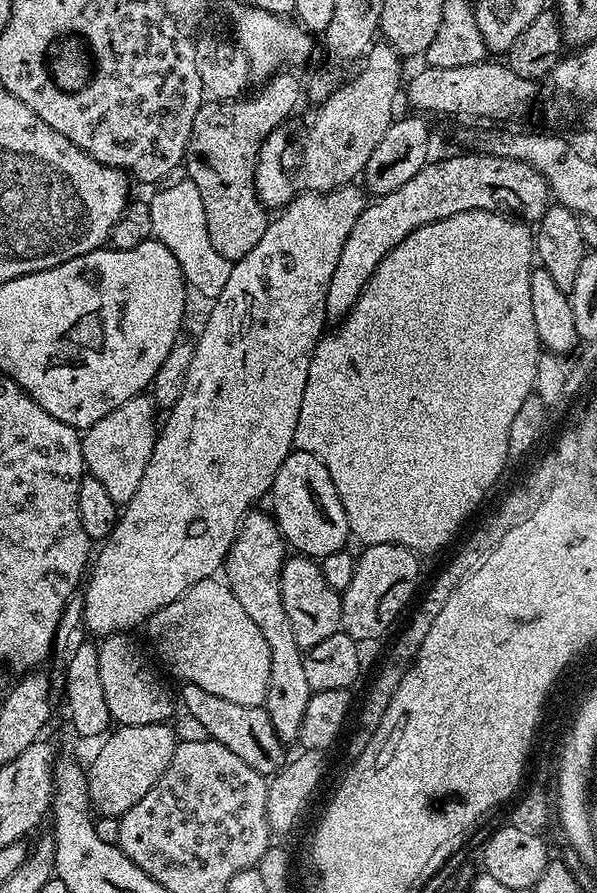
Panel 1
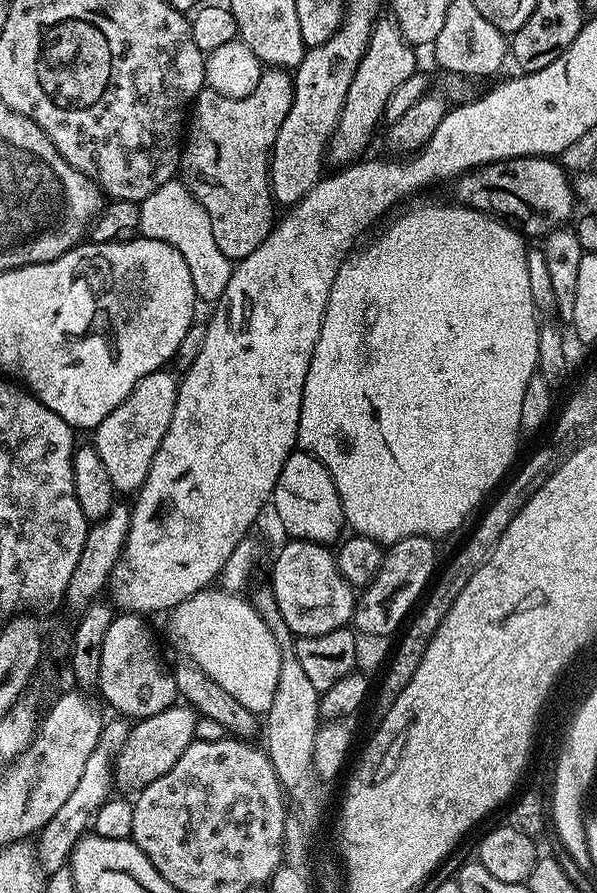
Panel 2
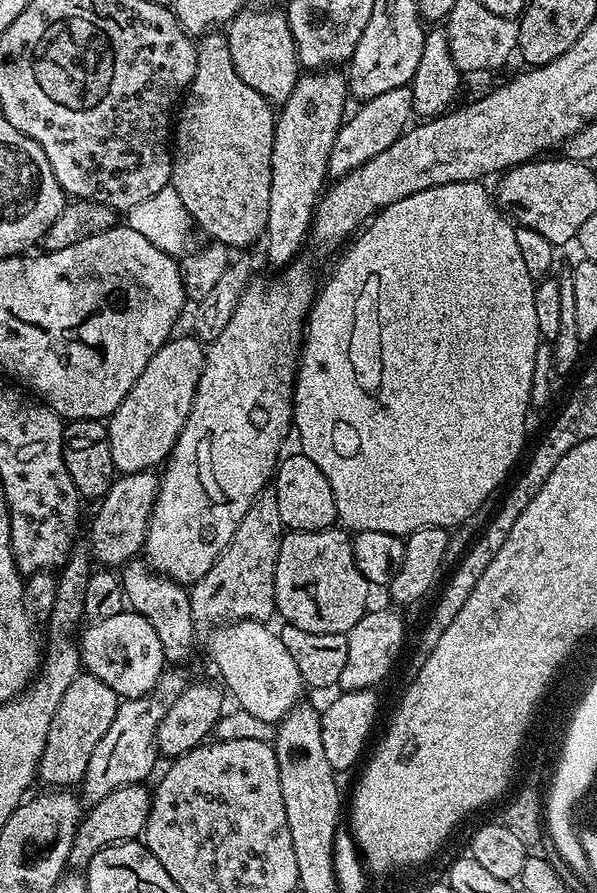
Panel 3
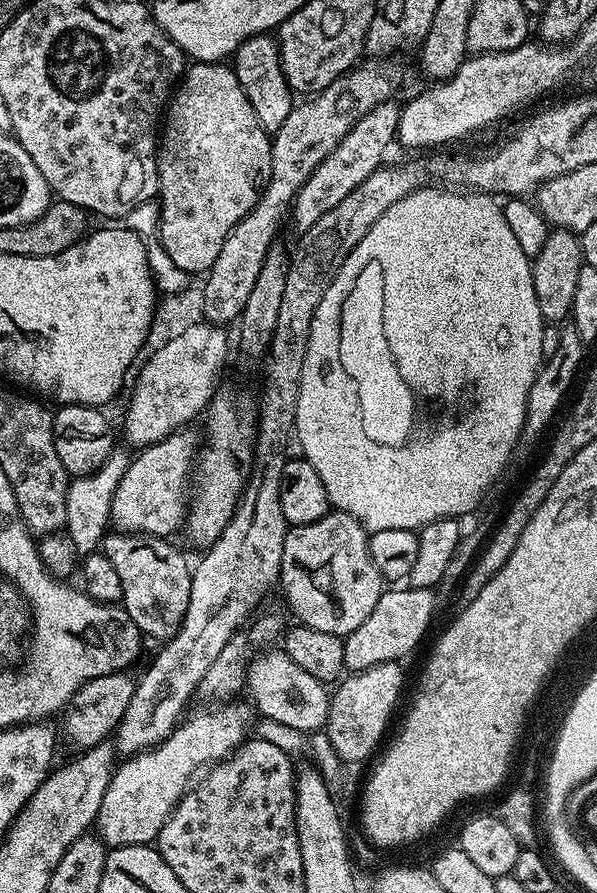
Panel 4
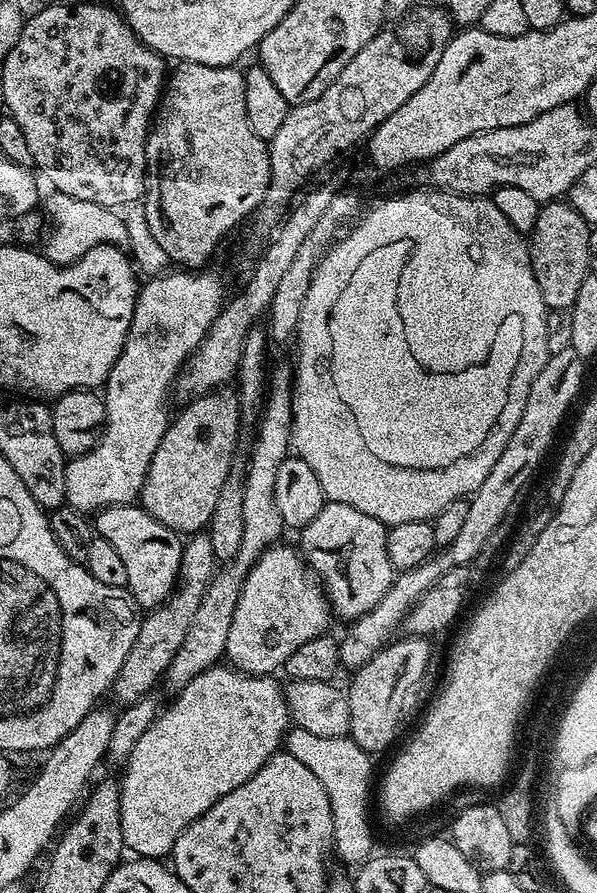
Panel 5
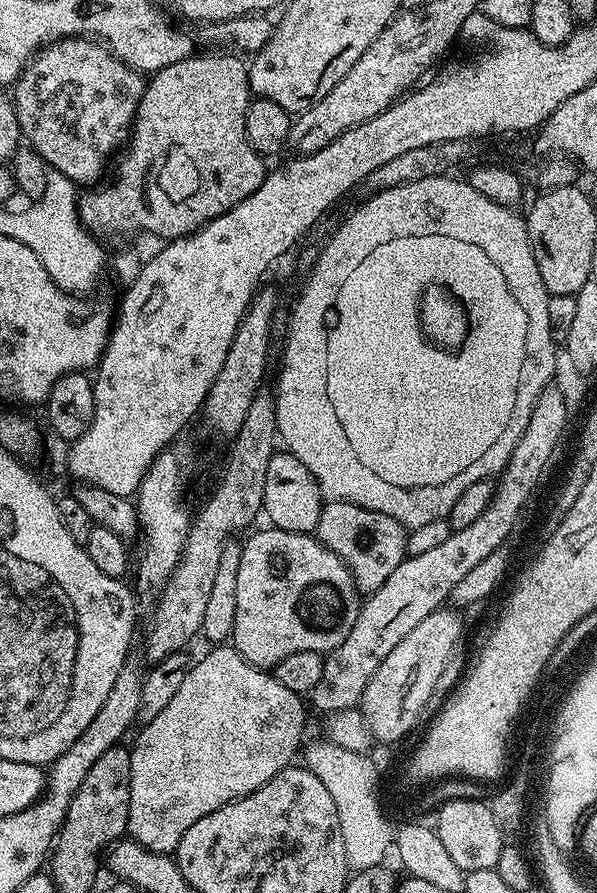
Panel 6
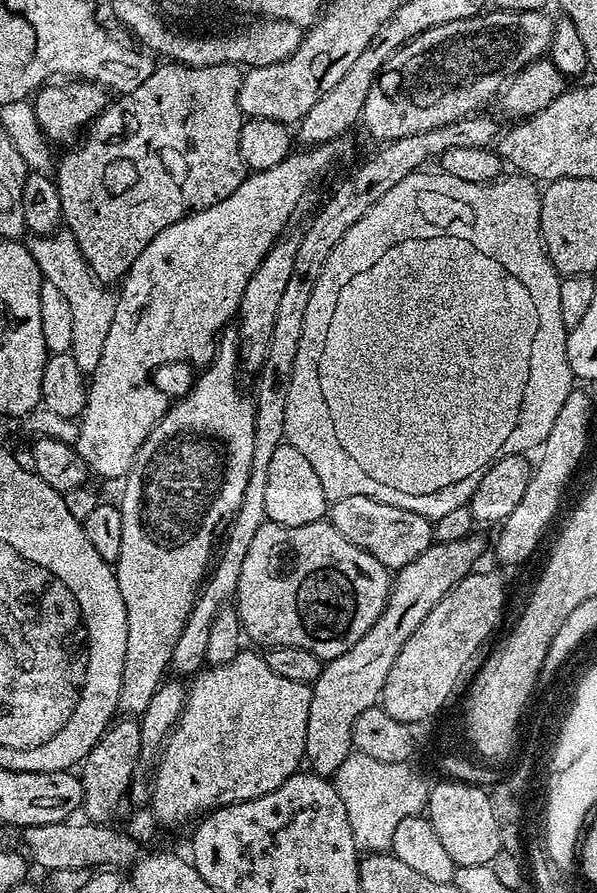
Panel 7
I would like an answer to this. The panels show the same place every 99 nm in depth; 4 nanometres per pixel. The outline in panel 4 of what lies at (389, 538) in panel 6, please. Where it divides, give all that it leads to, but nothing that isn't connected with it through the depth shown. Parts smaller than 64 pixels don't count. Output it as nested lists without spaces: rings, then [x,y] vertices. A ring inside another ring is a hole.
[[[329,510],[325,516],[318,518],[318,522],[289,527],[282,546],[278,588],[284,591],[289,610],[300,619],[297,621],[303,627],[343,638],[358,630],[358,626],[370,618],[370,610],[374,610],[382,591],[382,577],[368,556],[369,535],[368,529],[363,528],[353,516],[335,510]]]

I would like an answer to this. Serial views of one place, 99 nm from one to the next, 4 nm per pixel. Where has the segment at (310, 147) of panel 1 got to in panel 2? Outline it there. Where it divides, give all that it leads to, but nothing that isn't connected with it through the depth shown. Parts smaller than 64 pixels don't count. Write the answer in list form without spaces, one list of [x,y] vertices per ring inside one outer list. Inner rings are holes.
[[[377,19],[376,25],[372,28],[370,42],[366,46],[362,62],[358,62],[358,70],[350,82],[350,90],[342,106],[340,121],[336,127],[336,133],[332,136],[331,159],[333,156],[336,160],[344,159],[344,162],[348,162],[359,157],[360,147],[363,146],[368,131],[376,123],[381,123],[394,90],[398,90],[398,86],[402,86],[406,78],[417,75],[416,56],[412,53],[415,52],[413,45],[404,39],[402,30],[395,19],[384,19]]]

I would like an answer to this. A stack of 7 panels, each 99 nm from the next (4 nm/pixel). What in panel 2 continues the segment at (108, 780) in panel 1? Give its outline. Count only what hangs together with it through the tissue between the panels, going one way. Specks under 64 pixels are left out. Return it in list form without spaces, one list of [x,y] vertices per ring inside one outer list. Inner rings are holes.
[[[177,702],[153,716],[137,719],[129,729],[126,746],[117,757],[117,787],[139,790],[162,778],[162,774],[166,774],[166,770],[170,770],[170,766],[182,758],[182,754],[196,739],[197,719],[196,709],[189,708],[183,702]]]

